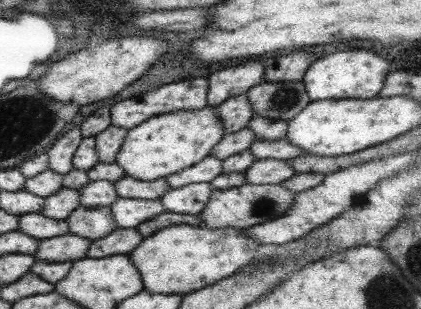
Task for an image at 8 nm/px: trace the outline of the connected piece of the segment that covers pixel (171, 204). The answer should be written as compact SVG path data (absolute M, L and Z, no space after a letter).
M189 183L184 187L169 189L160 199L160 203L170 213L196 215L204 209L211 191L210 183Z

